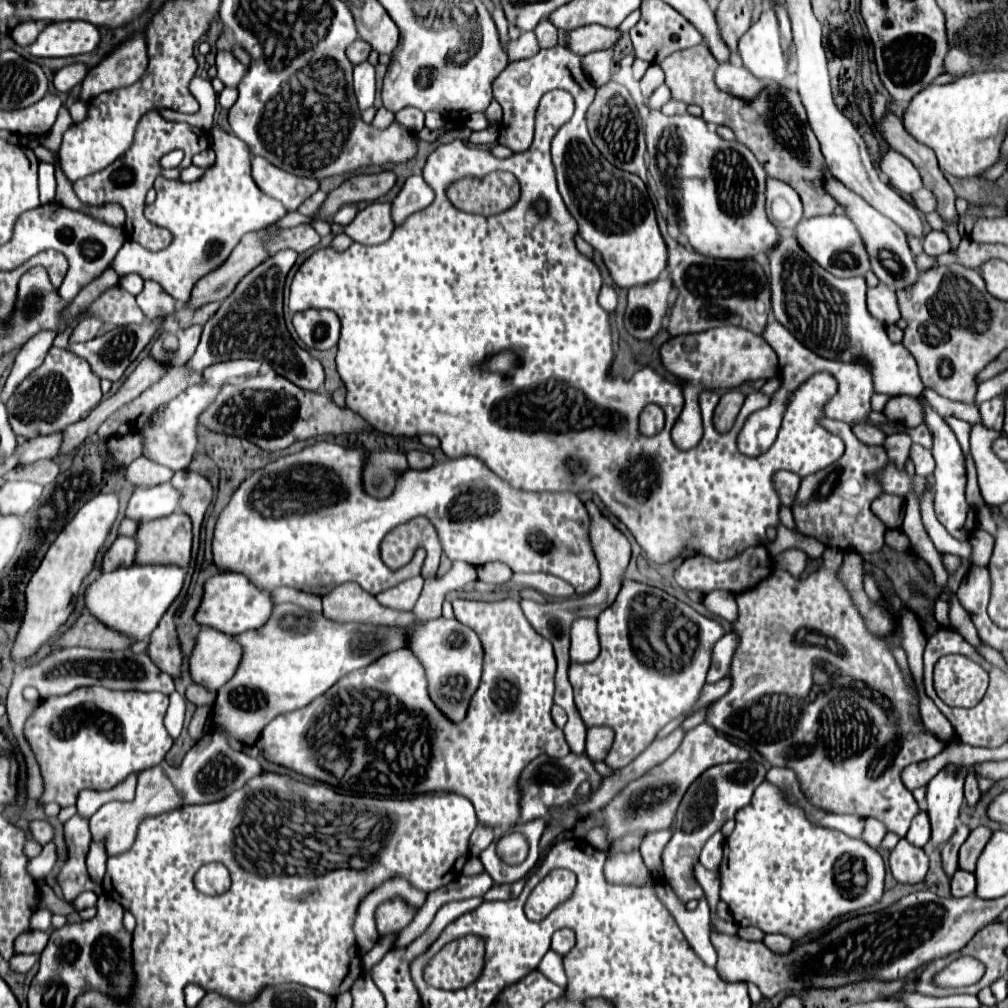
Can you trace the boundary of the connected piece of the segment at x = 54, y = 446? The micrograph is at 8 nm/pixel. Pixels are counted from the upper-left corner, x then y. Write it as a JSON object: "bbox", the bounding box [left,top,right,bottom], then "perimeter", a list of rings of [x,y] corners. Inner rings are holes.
{"bbox":[14,433,62,465],"perimeter":[[[60,433],[28,439],[16,447],[14,455],[18,457],[18,463],[22,463],[22,465],[40,461],[40,459],[56,459],[58,449],[60,449],[60,439],[62,439]]]}

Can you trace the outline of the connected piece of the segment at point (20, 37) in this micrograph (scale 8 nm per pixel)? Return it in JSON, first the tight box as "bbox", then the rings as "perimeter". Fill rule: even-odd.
{"bbox":[12,21,50,47],"perimeter":[[[26,21],[20,23],[12,29],[12,39],[20,45],[20,47],[28,47],[36,41],[36,37],[42,33],[42,29],[48,25],[50,21]]]}

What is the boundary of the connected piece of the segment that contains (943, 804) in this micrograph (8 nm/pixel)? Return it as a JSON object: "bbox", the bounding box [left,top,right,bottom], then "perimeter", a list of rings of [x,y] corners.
{"bbox":[926,765,968,849],"perimeter":[[[946,765],[926,787],[928,815],[932,823],[932,837],[928,849],[942,847],[954,833],[958,813],[964,801],[964,779],[968,767],[964,765]]]}

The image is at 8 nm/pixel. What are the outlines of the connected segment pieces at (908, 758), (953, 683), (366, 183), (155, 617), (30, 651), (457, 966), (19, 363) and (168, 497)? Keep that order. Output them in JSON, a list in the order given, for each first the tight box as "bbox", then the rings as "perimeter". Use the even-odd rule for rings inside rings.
[{"bbox":[706,547,944,837],"perimeter":[[[828,547],[824,551],[822,561],[824,561],[822,569],[818,573],[810,575],[804,581],[794,579],[784,569],[776,569],[768,579],[764,579],[762,583],[758,583],[754,589],[736,595],[738,619],[732,623],[732,631],[738,635],[738,647],[734,651],[732,665],[730,665],[732,687],[728,689],[728,693],[724,697],[720,697],[718,701],[714,701],[706,709],[706,723],[712,725],[716,731],[728,735],[728,737],[734,737],[734,739],[740,739],[740,741],[750,743],[770,765],[792,769],[796,773],[798,781],[800,781],[800,791],[806,795],[806,799],[814,807],[820,807],[824,811],[838,813],[838,815],[858,815],[862,819],[874,817],[874,819],[882,821],[888,831],[896,833],[898,837],[904,837],[908,833],[908,829],[910,829],[912,819],[916,817],[918,803],[912,797],[912,793],[904,787],[904,783],[900,779],[900,773],[910,763],[918,763],[918,761],[924,761],[924,759],[930,759],[930,757],[938,755],[944,749],[944,743],[938,741],[932,735],[922,733],[920,727],[916,725],[916,721],[914,721],[914,709],[918,709],[918,691],[916,691],[916,687],[914,689],[908,689],[908,685],[904,683],[904,677],[900,675],[900,669],[898,669],[898,665],[896,665],[896,661],[894,661],[894,657],[892,657],[886,641],[878,639],[876,635],[872,635],[864,627],[864,621],[860,619],[860,613],[856,611],[856,607],[854,607],[848,591],[844,589],[842,581],[836,577],[836,569],[842,563],[842,551]],[[886,745],[890,745],[890,751],[882,751]]]},{"bbox":[934,655,988,707],"perimeter":[[[946,655],[934,667],[936,693],[951,707],[974,707],[984,697],[986,685],[988,673],[964,655]]]},{"bbox":[314,171,396,219],"perimeter":[[[390,171],[378,173],[378,175],[356,175],[344,181],[338,189],[328,193],[326,201],[322,203],[318,215],[314,219],[328,219],[334,217],[334,213],[346,205],[346,203],[358,203],[358,201],[376,201],[382,195],[390,191],[396,177]]]},{"bbox":[84,565,186,641],"perimeter":[[[130,565],[120,567],[112,573],[102,573],[86,591],[84,603],[86,609],[108,629],[118,631],[120,635],[130,637],[132,641],[146,639],[154,629],[160,617],[166,613],[170,603],[178,597],[184,583],[186,569],[176,565]]]},{"bbox":[12,495,118,661],"perimeter":[[[96,495],[90,499],[74,519],[60,531],[56,541],[50,545],[46,557],[42,559],[38,571],[26,587],[26,615],[16,637],[12,657],[14,661],[24,661],[34,655],[44,643],[54,637],[56,629],[70,617],[74,609],[74,597],[82,585],[86,573],[94,567],[96,553],[104,545],[110,525],[118,515],[118,497],[116,495]]]},{"bbox":[426,935,485,990],"perimeter":[[[478,935],[454,939],[426,965],[426,981],[444,990],[456,990],[476,981],[484,965],[485,942]]]},{"bbox":[4,331,56,397],"perimeter":[[[40,331],[38,335],[34,335],[32,339],[26,341],[26,345],[22,345],[22,349],[18,351],[16,355],[16,363],[14,363],[14,369],[6,381],[6,387],[4,387],[4,395],[10,397],[14,387],[26,379],[30,375],[30,371],[34,371],[36,367],[40,367],[40,363],[44,361],[48,349],[52,347],[52,341],[54,341],[56,333],[54,331]]]},{"bbox":[126,483,180,523],"perimeter":[[[160,483],[154,487],[140,487],[132,493],[128,501],[126,517],[138,523],[168,517],[170,513],[176,511],[178,499],[180,499],[180,493],[170,483]]]}]

